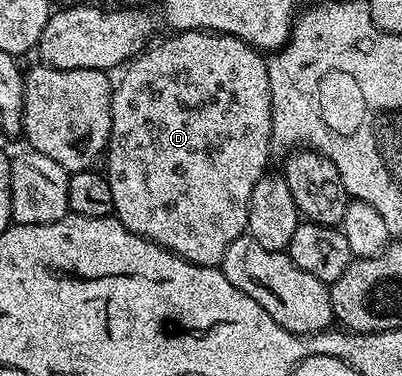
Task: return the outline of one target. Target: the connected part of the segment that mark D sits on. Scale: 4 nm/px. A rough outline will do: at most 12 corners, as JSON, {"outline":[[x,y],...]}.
{"outline":[[179,32],[113,89],[127,230],[191,264],[246,235],[269,66]]}

